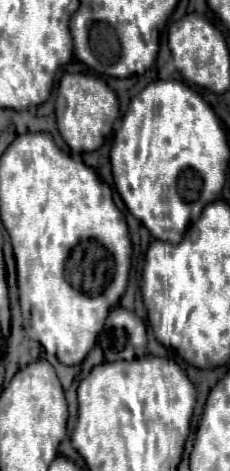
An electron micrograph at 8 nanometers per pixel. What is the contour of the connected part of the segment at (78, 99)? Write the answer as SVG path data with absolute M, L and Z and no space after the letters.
M62 75L58 83L56 97L56 121L62 139L76 153L94 151L102 147L102 141L112 133L112 125L118 119L118 99L116 93L100 79L92 75Z

